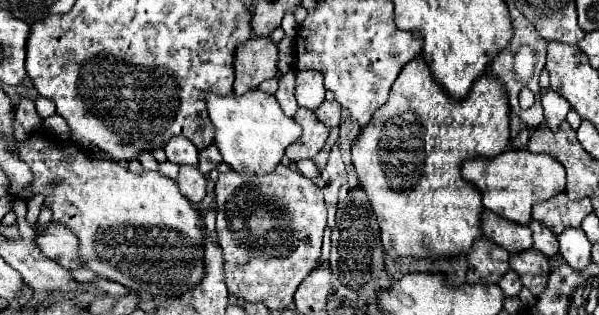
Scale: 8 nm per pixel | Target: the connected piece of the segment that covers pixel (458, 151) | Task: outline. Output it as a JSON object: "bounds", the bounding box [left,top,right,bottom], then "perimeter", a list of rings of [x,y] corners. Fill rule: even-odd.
{"bounds":[351,57,509,257],"perimeter":[[[423,57],[409,61],[395,85],[389,99],[379,107],[373,119],[361,129],[351,147],[351,161],[359,175],[359,185],[365,189],[371,209],[381,227],[383,249],[391,257],[447,257],[465,253],[475,237],[481,237],[479,217],[483,211],[481,193],[461,177],[461,163],[473,157],[495,157],[509,147],[509,105],[503,85],[491,75],[475,81],[465,99],[449,97],[431,75]]]}

